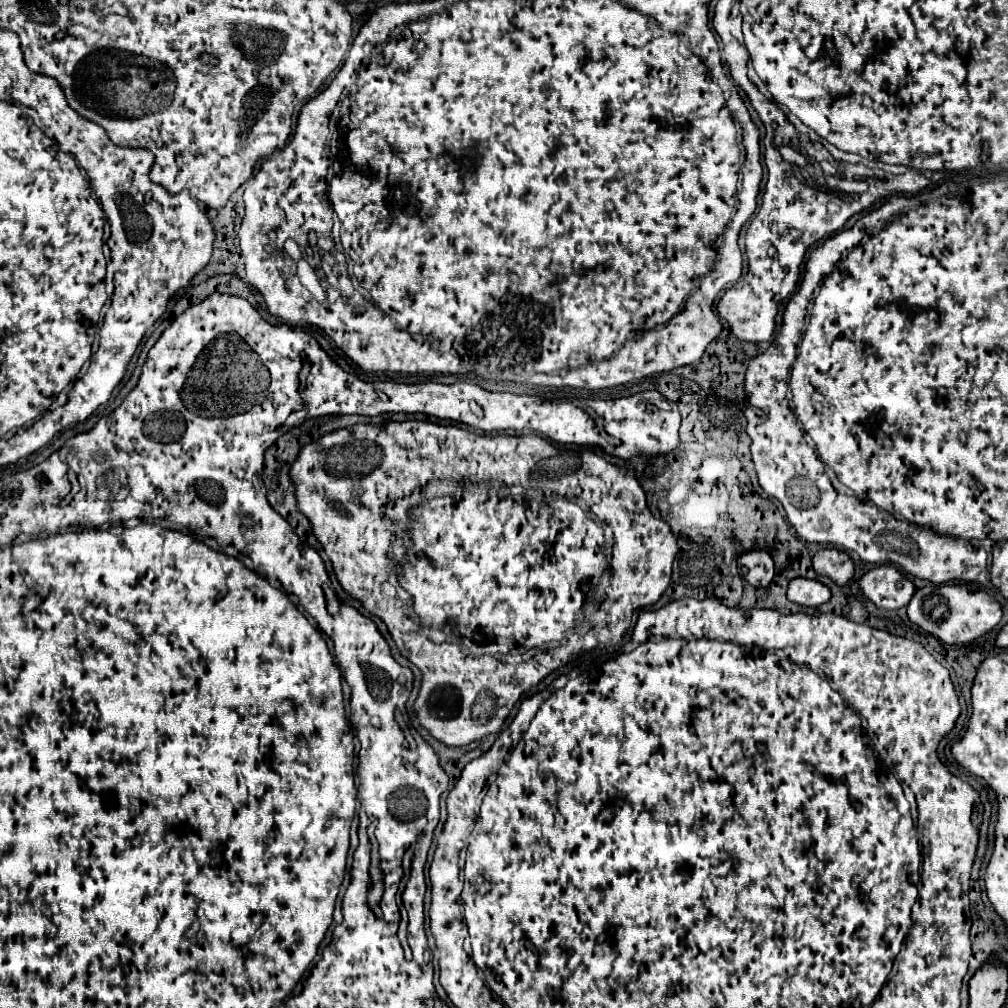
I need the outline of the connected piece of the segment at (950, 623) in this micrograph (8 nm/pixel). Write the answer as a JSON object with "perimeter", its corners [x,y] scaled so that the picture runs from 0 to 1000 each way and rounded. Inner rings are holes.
{"perimeter":[[[927,580],[915,582],[907,588],[901,600],[901,612],[907,620],[927,630],[933,638],[956,641],[965,638],[992,618],[994,602],[980,588],[964,586],[960,580]]]}

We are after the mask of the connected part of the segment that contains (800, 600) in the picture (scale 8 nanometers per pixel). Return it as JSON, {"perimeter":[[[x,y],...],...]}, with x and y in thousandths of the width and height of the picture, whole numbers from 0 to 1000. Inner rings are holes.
{"perimeter":[[[790,572],[782,580],[782,594],[798,602],[812,602],[823,594],[823,584],[808,574]]]}

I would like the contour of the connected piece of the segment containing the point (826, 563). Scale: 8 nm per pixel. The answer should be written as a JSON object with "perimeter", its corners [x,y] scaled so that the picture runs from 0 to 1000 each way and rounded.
{"perimeter":[[[815,545],[808,551],[806,563],[812,570],[823,572],[829,580],[839,580],[847,570],[845,555],[831,545]]]}

